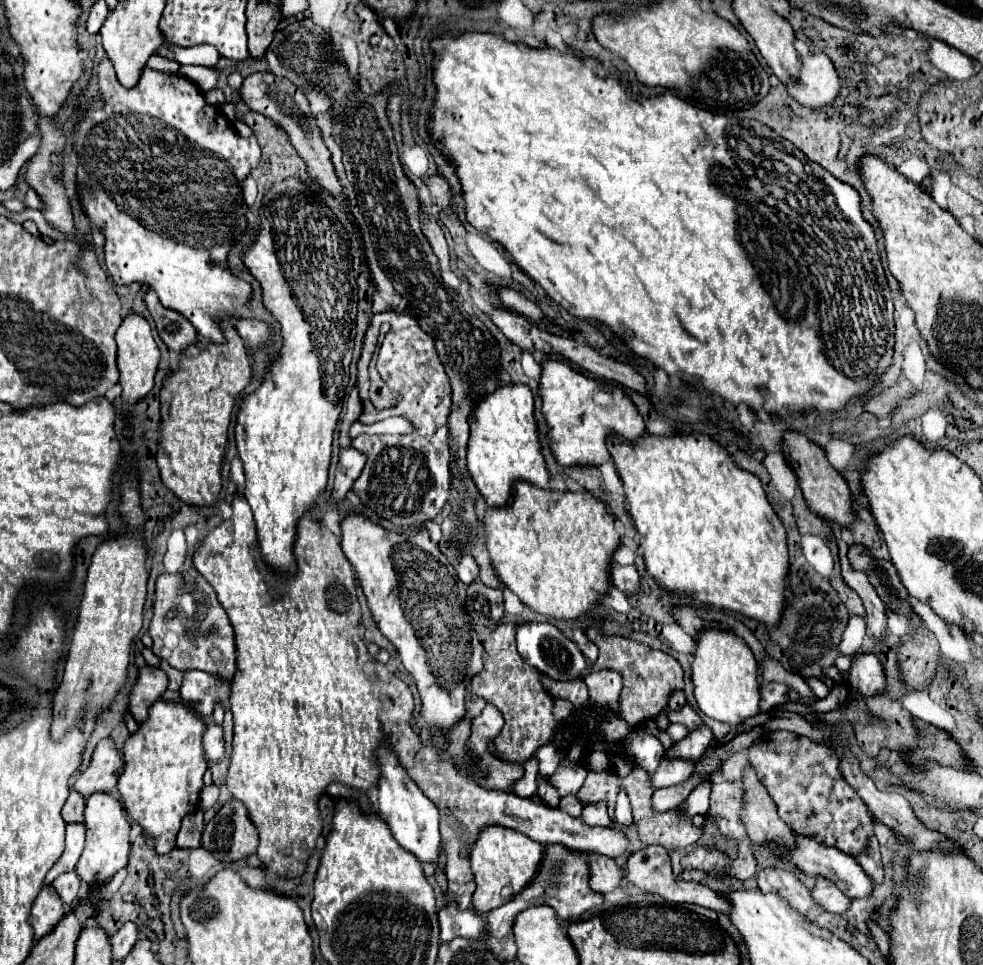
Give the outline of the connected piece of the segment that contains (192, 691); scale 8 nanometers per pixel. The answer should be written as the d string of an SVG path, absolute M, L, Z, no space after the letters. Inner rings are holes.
M186 671L180 687L180 701L192 707L198 715L210 717L214 703L226 703L230 693L230 681L224 683L204 671Z

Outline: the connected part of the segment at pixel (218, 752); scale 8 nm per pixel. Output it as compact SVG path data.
M206 721L206 731L204 731L204 751L210 759L218 761L224 757L224 735L222 727L216 721Z

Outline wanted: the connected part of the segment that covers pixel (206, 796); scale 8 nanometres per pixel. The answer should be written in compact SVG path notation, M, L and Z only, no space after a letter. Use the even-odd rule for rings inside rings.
M210 785L210 787L204 787L202 789L202 799L200 799L200 807L202 807L202 811L208 811L214 803L218 801L218 789L214 787L214 785Z

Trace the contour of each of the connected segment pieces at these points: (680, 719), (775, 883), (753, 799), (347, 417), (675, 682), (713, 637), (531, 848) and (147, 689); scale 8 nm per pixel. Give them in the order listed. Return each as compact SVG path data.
M686 705L684 709L680 709L680 711L670 711L670 709L666 709L666 711L668 711L668 717L670 717L672 723L682 723L682 725L686 725L690 731L702 725L702 719L700 719L688 705Z
M760 869L756 873L756 881L760 891L768 893L768 891L776 891L780 897L784 897L796 911L800 911L802 915L816 905L816 901L810 897L810 891L794 877L794 873L784 871L784 869Z
M752 767L744 769L744 811L740 811L740 819L746 825L750 843L766 843L770 839L780 839L780 843L792 843L792 829L778 817L776 805L764 785L758 781L756 771Z
M354 387L354 389L348 393L346 413L344 413L342 423L340 423L340 447L348 447L348 445L350 445L348 429L350 429L350 425L360 417L360 413L362 413L362 403L360 403L360 399L358 399L358 389Z
M594 621L586 629L586 637L598 647L598 659L596 659L596 663L588 665L588 673L610 669L610 671L618 671L622 675L624 687L620 691L618 711L620 711L620 717L630 727L640 727L644 721L654 719L668 705L668 697L674 691L680 691L684 687L684 675L682 675L680 663L674 657L666 655L664 651L652 649L648 645L642 645L642 643L626 639L626 637L604 635L600 621Z
M708 627L698 633L696 649L692 653L692 683L694 683L694 697L702 713L726 721L728 725L736 727L740 721L754 717L760 713L760 671L756 657L752 655L750 647L732 631Z
M492 825L486 827L480 835L478 841L470 853L470 863L472 863L472 871L476 875L476 883L478 889L472 897L472 907L478 915L486 915L488 911L508 903L508 899L512 897L502 897L502 889L512 885L512 889L516 889L516 893L524 887L528 887L528 883L534 879L542 859L544 859L544 845L528 839L526 835L518 833L518 831L510 831L506 827L500 825Z
M150 665L142 667L138 671L138 679L130 691L130 701L128 701L128 709L130 709L132 717L138 723L146 721L148 705L158 701L166 689L168 689L168 677L162 669L150 667Z

